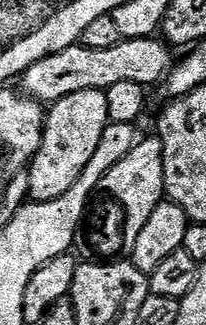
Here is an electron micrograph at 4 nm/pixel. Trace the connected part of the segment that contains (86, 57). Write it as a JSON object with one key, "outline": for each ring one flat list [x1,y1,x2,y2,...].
{"outline":[[161,39,124,40,108,50,92,50,75,46,65,48,51,56,40,58,20,77,21,91,33,100,49,106,76,90,105,90,116,86,116,82,140,82,147,86,165,81,171,67,171,49]]}

